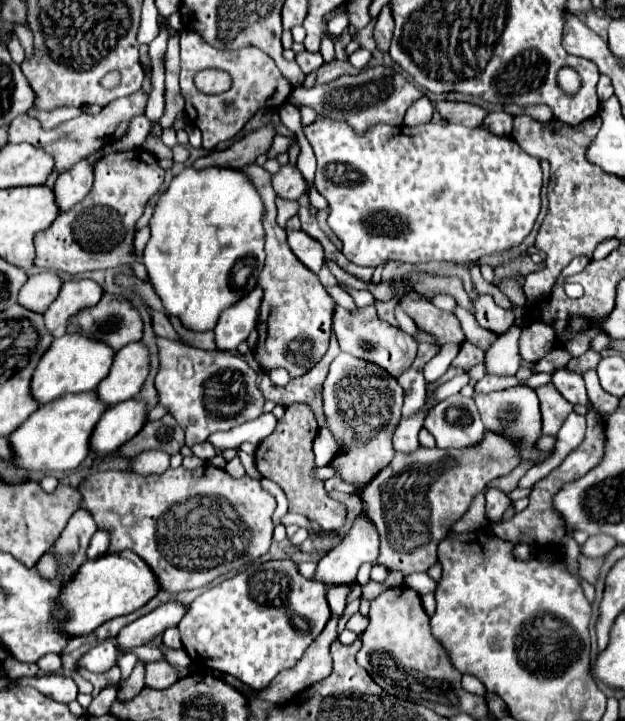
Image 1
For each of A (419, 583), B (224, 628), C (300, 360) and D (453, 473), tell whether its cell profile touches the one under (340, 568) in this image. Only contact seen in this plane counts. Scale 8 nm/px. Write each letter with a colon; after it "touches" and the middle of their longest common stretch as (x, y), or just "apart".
A: apart
B: touches (319, 581)
C: apart
D: touches (376, 530)

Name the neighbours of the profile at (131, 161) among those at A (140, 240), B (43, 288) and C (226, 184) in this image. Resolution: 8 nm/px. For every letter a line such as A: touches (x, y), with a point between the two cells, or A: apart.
A: touches (134, 247)
B: touches (49, 270)
C: touches (147, 271)

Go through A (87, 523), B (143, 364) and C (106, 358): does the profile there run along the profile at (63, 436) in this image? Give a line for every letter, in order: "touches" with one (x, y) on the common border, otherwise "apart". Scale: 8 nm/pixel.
A: apart
B: touches (101, 399)
C: touches (67, 393)

